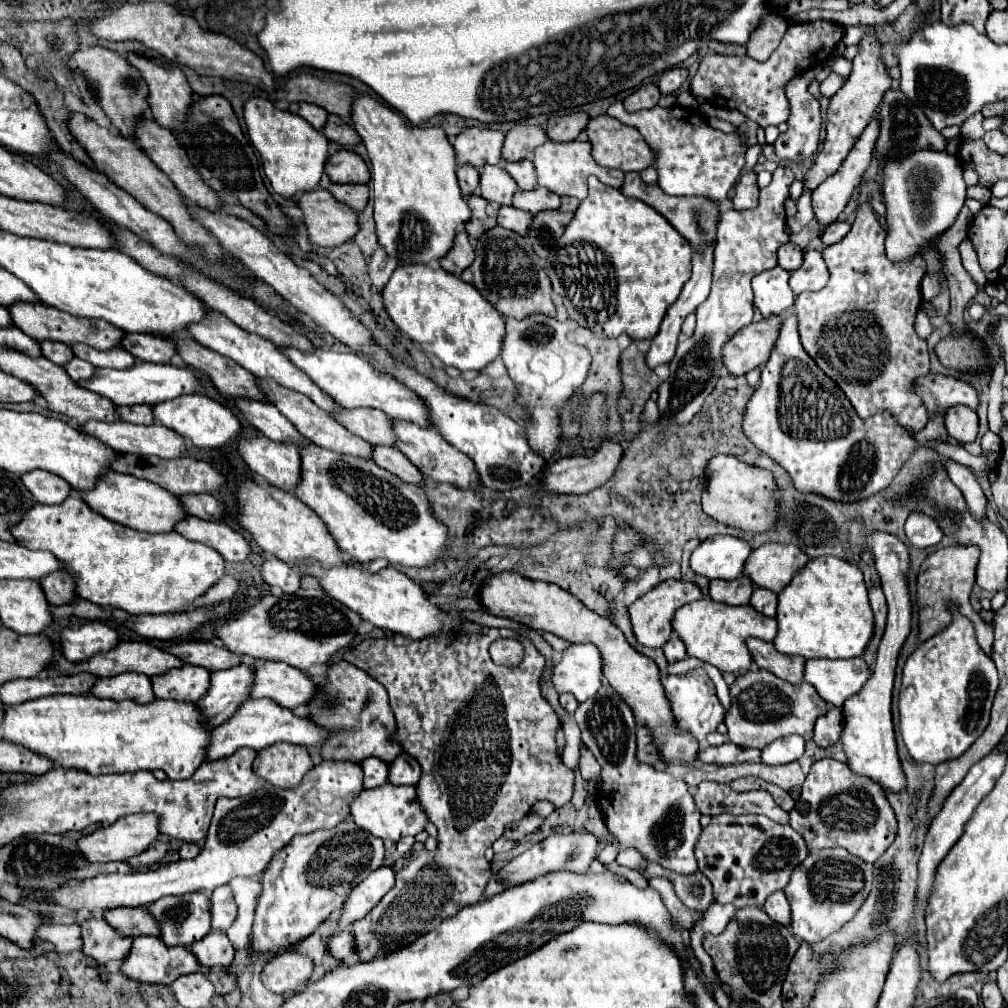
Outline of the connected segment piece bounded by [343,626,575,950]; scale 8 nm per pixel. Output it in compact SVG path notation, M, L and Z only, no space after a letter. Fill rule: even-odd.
M473 626L473 632L479 632L479 636L465 634L463 630L463 634L455 634L453 640L423 638L423 642L411 642L407 638L401 638L401 634L391 640L367 638L357 646L349 648L343 656L347 662L355 664L357 668L373 676L377 682L381 682L389 692L391 710L397 720L395 738L401 742L403 750L411 754L423 768L423 776L417 784L419 802L439 830L437 838L439 850L415 852L413 854L415 858L407 860L407 866L393 866L397 876L395 886L387 892L387 896L383 896L383 900L369 912L369 916L361 924L363 930L377 934L377 940L381 940L381 944L387 950L395 950L395 946L403 946L403 942L413 942L415 938L419 938L419 934L435 930L443 918L455 916L463 906L475 904L483 898L481 896L483 886L491 876L491 866L485 860L485 850L497 838L501 838L503 824L511 820L521 820L531 812L531 806L539 800L547 800L555 808L561 808L569 804L573 796L575 770L563 764L563 758L555 742L555 734L561 728L561 722L551 704L541 696L539 690L545 658L537 652L531 640L523 638L513 630ZM497 638L515 638L523 644L525 656L517 666L501 666L491 662L489 646Z

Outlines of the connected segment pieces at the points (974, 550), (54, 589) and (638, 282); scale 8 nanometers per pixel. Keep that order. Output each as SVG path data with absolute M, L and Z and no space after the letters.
M953 544L947 548L939 548L933 554L929 554L919 570L917 576L917 602L919 602L919 642L935 636L939 630L951 624L953 612L949 606L955 606L959 614L969 618L977 630L977 642L983 648L983 652L991 654L991 642L993 642L993 630L991 624L985 624L979 614L971 608L969 594L975 586L975 572L977 572L977 562L979 562L979 546L965 546L965 544Z
M61 572L61 574L51 574L51 578L45 578L39 582L45 590L45 596L49 604L53 606L63 606L63 604L73 604L79 596L75 590L75 578Z
M591 176L589 196L579 204L575 218L549 254L545 270L553 290L559 292L563 306L579 326L609 338L625 332L633 340L651 340L659 332L667 308L677 300L683 284L691 276L691 254L691 244L657 210L641 200L623 196L621 190L609 188Z

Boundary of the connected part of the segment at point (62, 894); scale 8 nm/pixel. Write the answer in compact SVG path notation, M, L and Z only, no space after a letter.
M323 760L321 764L317 764L309 770L307 778L297 788L283 790L283 788L277 788L277 786L265 784L255 794L249 794L249 796L243 796L243 798L219 798L217 806L215 806L213 820L211 820L211 828L209 828L209 834L207 834L207 840L205 840L205 846L203 846L203 850L197 858L177 860L177 862L171 862L167 866L159 866L159 868L149 870L149 872L109 874L109 876L97 876L97 878L83 880L83 882L65 882L57 890L49 892L47 898L55 900L55 902L59 902L59 904L63 904L65 908L71 908L71 910L81 910L83 906L87 906L89 910L93 910L93 908L109 910L109 908L117 908L117 906L135 908L135 906L151 904L151 902L155 902L163 896L169 896L169 894L197 892L201 888L215 890L215 888L227 884L235 876L257 876L267 868L271 858L279 850L283 850L283 846L287 846L287 842L293 840L293 836L309 834L309 832L321 830L321 828L335 828L339 822L349 818L351 816L351 802L361 792L363 792L363 770L361 770L359 764Z

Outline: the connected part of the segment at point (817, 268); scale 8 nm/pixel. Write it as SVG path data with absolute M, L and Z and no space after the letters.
M805 250L803 266L791 272L789 286L795 294L801 294L805 290L821 290L829 282L829 270L823 262L821 252L817 250Z

